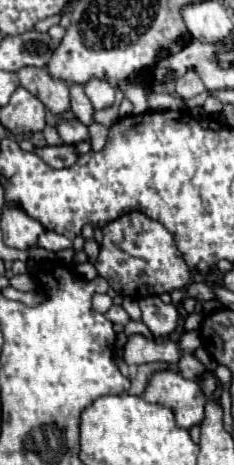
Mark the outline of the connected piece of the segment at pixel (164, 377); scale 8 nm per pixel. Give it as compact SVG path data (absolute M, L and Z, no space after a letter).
M156 370L142 394L146 402L162 404L172 408L176 424L190 430L204 418L206 398L194 380L184 378L180 372Z

